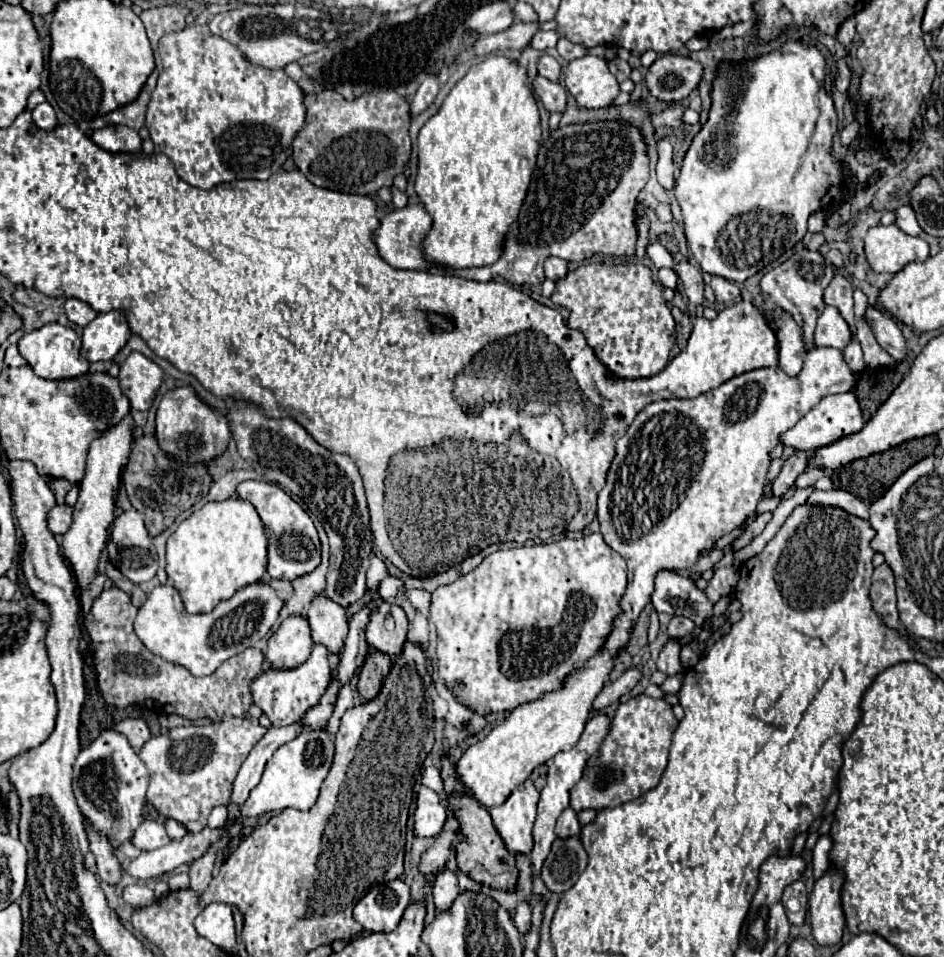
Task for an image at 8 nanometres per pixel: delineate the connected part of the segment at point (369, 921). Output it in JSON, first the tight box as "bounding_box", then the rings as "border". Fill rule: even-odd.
{"bounding_box":[354,878,410,932],"border":[[[398,878],[372,888],[354,906],[354,920],[368,932],[392,932],[408,904],[410,888]]]}

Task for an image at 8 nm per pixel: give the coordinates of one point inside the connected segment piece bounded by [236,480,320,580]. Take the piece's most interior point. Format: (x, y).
(293, 547)

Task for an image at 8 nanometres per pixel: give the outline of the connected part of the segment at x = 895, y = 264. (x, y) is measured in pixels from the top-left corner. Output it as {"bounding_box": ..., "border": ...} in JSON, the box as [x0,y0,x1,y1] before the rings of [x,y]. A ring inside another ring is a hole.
{"bounding_box":[864,224,928,274],"border":[[[896,224],[870,228],[864,238],[866,260],[874,272],[896,274],[908,262],[926,262],[928,244],[918,236],[908,236]]]}

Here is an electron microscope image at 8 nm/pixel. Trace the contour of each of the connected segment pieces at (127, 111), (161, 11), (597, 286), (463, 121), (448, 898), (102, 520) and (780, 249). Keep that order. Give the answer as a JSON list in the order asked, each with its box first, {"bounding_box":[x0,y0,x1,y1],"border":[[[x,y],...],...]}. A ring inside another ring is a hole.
[{"bounding_box":[94,68,158,130],"border":[[[158,68],[154,74],[148,76],[142,92],[138,94],[138,98],[126,106],[120,106],[118,110],[106,114],[106,116],[100,116],[94,126],[96,128],[102,128],[102,126],[108,126],[108,124],[124,124],[124,126],[130,126],[132,130],[140,130],[144,126],[144,110],[146,110],[146,104],[150,100],[150,94],[156,86],[156,78],[158,78]]]},{"bounding_box":[140,4,190,56],"border":[[[164,4],[164,6],[154,6],[148,8],[140,14],[140,20],[146,26],[148,32],[148,40],[152,44],[154,56],[158,50],[158,40],[168,34],[168,32],[176,32],[182,30],[186,26],[186,16],[190,14],[190,8],[180,6],[180,4]]]},{"bounding_box":[550,262,676,378],"border":[[[590,262],[582,264],[576,270],[570,270],[564,278],[556,280],[556,288],[550,300],[558,306],[570,310],[568,326],[580,330],[588,342],[588,346],[596,352],[596,356],[606,364],[606,368],[618,378],[646,378],[658,374],[670,358],[670,350],[676,344],[674,318],[670,314],[668,304],[662,296],[664,288],[660,282],[654,282],[652,270],[646,264],[604,264]]]},{"bounding_box":[416,54,540,268],"border":[[[490,54],[470,66],[468,74],[454,84],[438,112],[420,128],[418,134],[418,174],[416,192],[434,218],[424,240],[428,260],[448,264],[450,268],[470,268],[494,264],[502,252],[502,240],[516,220],[524,202],[536,154],[540,148],[540,112],[528,82],[528,68],[516,60]]]},{"bounding_box":[432,870,460,910],"border":[[[442,870],[442,874],[436,874],[434,886],[432,886],[436,910],[448,910],[458,894],[460,894],[458,878],[452,870]]]},{"bounding_box":[64,414,134,588],"border":[[[126,414],[126,418],[118,422],[118,426],[110,426],[110,430],[104,430],[100,438],[96,438],[90,444],[86,474],[80,482],[78,502],[74,504],[74,522],[70,530],[64,534],[64,554],[72,564],[80,588],[86,588],[96,574],[98,558],[108,538],[108,528],[114,522],[114,508],[116,508],[114,504],[120,488],[120,476],[128,462],[132,440],[134,440],[134,420],[130,414]]]},{"bounding_box":[676,40,842,284],"border":[[[786,40],[780,48],[762,54],[754,60],[744,60],[740,64],[734,62],[720,62],[718,70],[716,70],[716,78],[712,82],[712,108],[708,114],[706,124],[702,126],[702,130],[694,136],[684,162],[682,162],[682,172],[676,180],[676,200],[682,208],[682,216],[684,216],[684,234],[688,238],[688,246],[696,258],[696,262],[700,264],[700,268],[708,274],[714,276],[722,276],[730,282],[742,284],[746,278],[754,276],[756,272],[760,272],[762,268],[766,268],[768,264],[776,262],[786,250],[794,248],[804,236],[806,236],[806,226],[808,226],[808,218],[818,212],[824,206],[824,196],[830,198],[830,202],[838,202],[842,200],[842,162],[832,154],[832,142],[836,136],[836,126],[838,126],[838,114],[834,108],[834,100],[832,96],[824,90],[824,76],[826,76],[826,60],[822,56],[822,52],[816,46],[808,46],[802,40]],[[782,210],[792,210],[792,218],[788,218]]]}]

